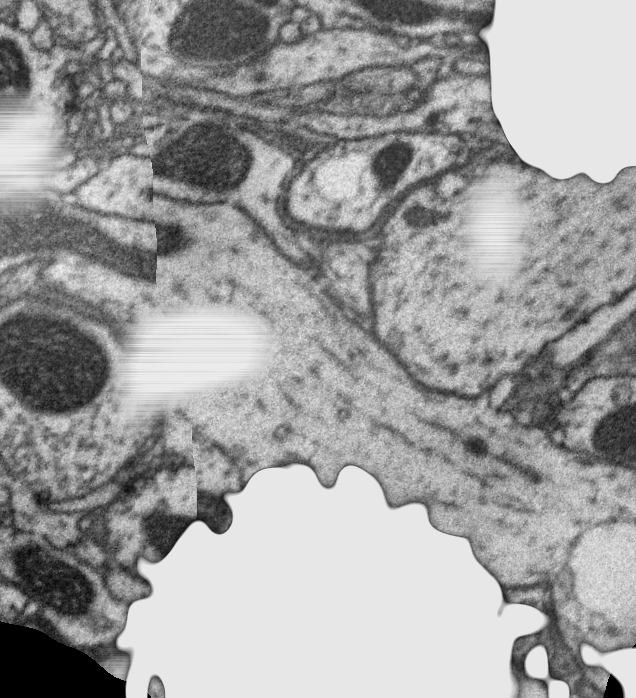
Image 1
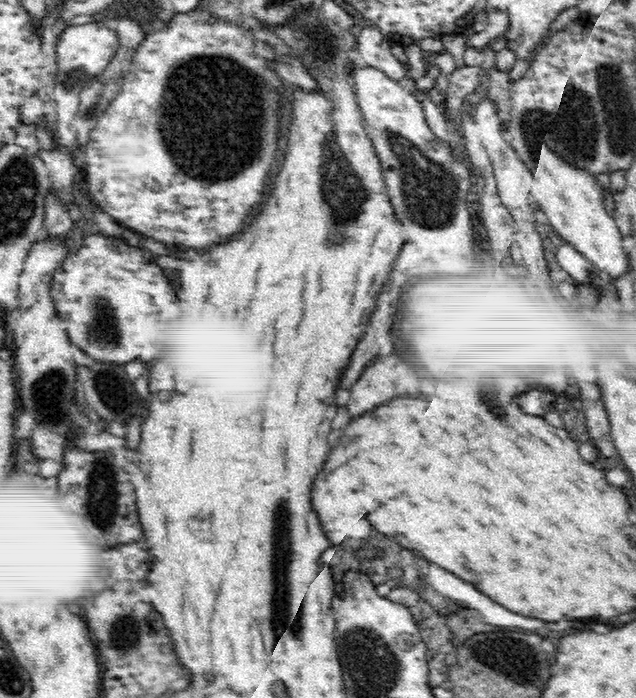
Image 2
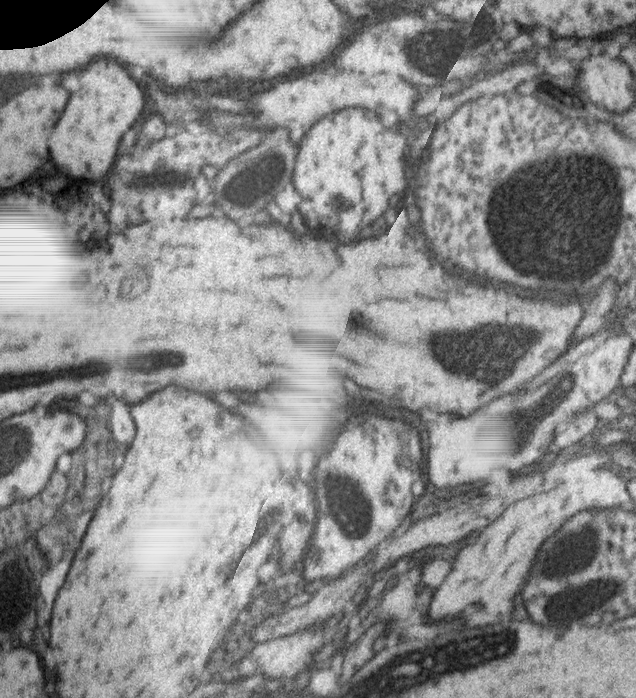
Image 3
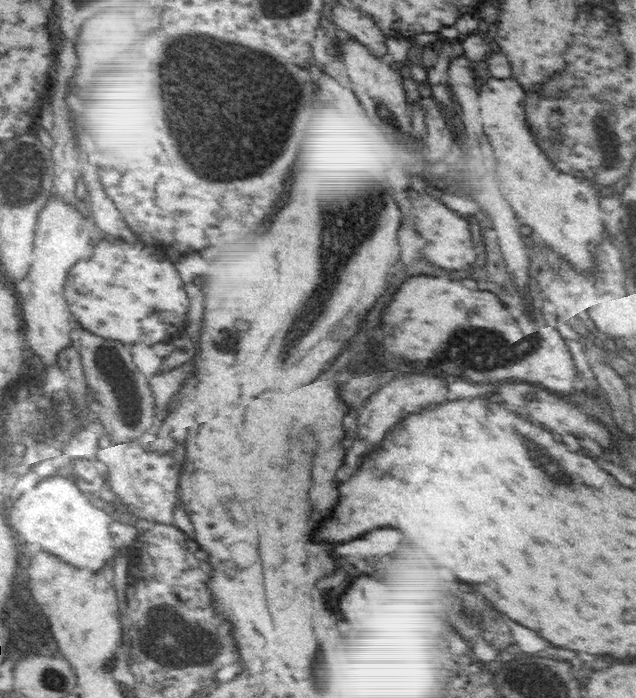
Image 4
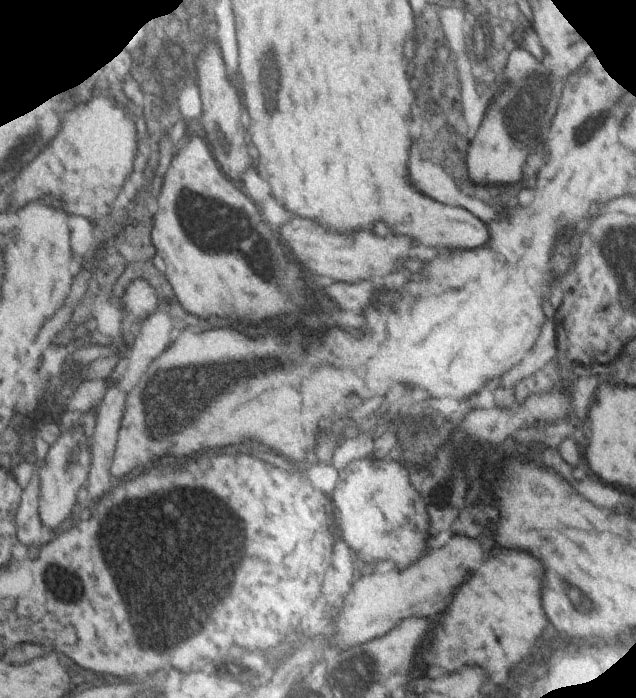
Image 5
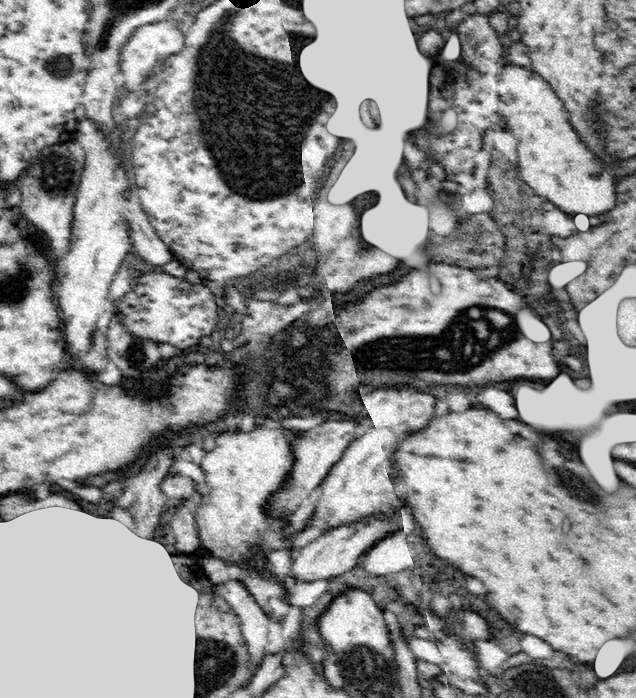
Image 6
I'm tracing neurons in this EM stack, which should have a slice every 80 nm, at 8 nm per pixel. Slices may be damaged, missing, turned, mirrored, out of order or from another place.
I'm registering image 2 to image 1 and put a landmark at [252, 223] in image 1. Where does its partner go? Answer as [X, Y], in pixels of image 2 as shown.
[386, 257]

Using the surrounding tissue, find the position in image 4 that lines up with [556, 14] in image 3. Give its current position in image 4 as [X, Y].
[16, 81]

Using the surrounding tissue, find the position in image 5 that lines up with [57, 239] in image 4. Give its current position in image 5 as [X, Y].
[390, 611]

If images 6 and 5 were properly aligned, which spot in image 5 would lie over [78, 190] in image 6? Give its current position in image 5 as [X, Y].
[342, 648]

